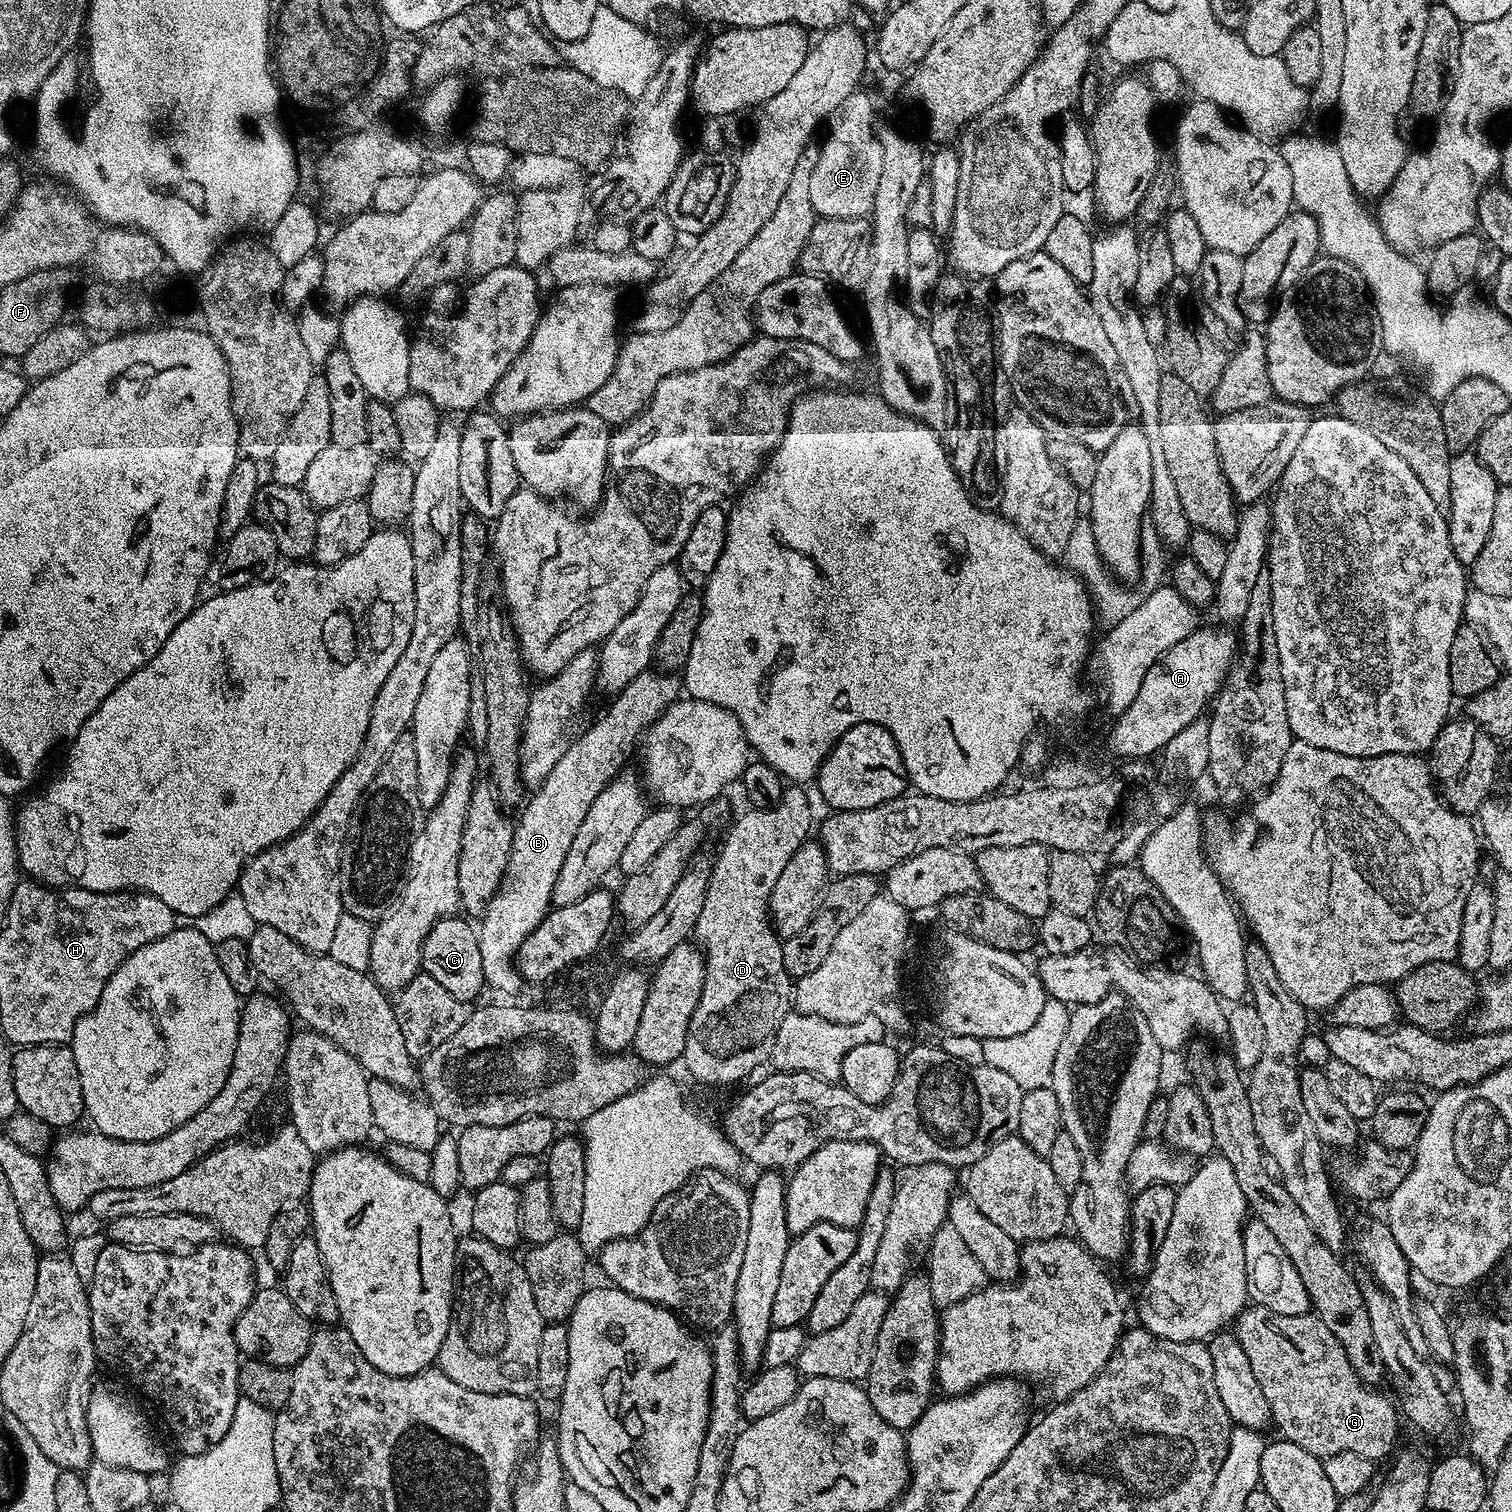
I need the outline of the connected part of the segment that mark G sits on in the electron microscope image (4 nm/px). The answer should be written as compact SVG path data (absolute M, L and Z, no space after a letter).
M1248 1306L1236 1317L1234 1331L1242 1350L1246 1350L1246 1358L1250 1358L1254 1378L1258 1378L1262 1394L1266 1394L1266 1402L1270 1402L1272 1424L1280 1427L1279 1435L1283 1439L1321 1458L1353 1452L1379 1462L1383 1456L1391 1454L1396 1444L1396 1416L1398 1420L1398 1408L1393 1397L1383 1396L1376 1392L1380 1390L1373 1390L1362 1383L1358 1374L1354 1374L1354 1366L1350 1366L1350 1358L1346 1358L1346 1350L1342 1350L1338 1338L1326 1330L1316 1315L1287 1316L1274 1314L1269 1308Z

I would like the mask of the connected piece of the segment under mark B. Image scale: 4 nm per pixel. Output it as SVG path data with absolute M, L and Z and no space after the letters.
M649 670L638 674L638 678L634 678L630 681L621 692L615 693L612 705L577 738L576 741L569 743L564 749L564 753L558 758L558 762L554 764L554 770L550 770L550 774L546 776L540 787L535 789L527 797L526 803L523 805L524 813L520 816L520 821L515 821L512 830L512 852L508 856L508 869L504 872L504 880L501 882L499 888L497 888L492 899L488 901L488 907L484 909L482 913L482 919L478 924L478 935L480 937L480 949L482 950L482 970L484 971L484 979L487 987L497 988L500 992L512 992L516 987L522 984L520 979L520 969L516 967L516 955L518 950L522 946L522 942L526 942L526 938L530 938L530 934L538 927L538 925L544 921L545 916L548 915L550 909L553 907L552 903L552 891L554 890L554 882L558 882L558 870L562 870L562 862L566 859L566 850L570 850L570 842L574 842L574 834L578 834L578 826L582 826L582 818L586 818L586 810L590 810L590 806L594 802L594 798L598 798L598 794L602 794L602 790L606 784L609 784L614 777L619 776L624 764L628 760L628 755L636 748L636 743L641 743L642 737L647 733L649 724L655 722L664 712L672 705L676 700L681 699L682 696L682 680L679 675L669 674L659 670Z

